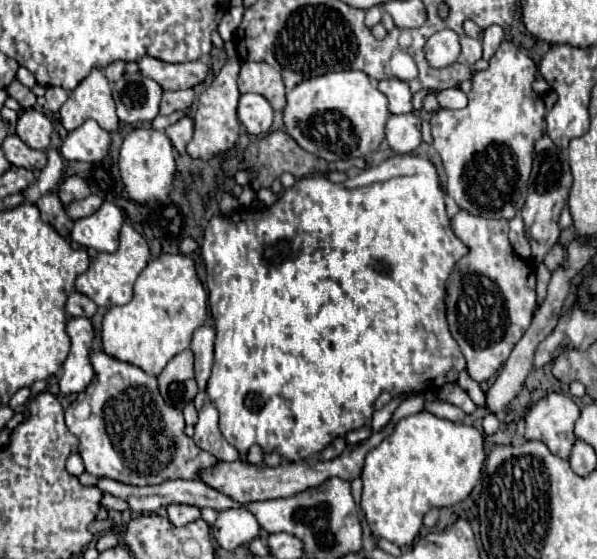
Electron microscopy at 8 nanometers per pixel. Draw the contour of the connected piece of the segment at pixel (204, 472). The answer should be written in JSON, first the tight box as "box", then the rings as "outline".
{"box":[199,445,363,505],"outline":[[[347,445],[347,449],[331,459],[331,461],[299,461],[299,463],[281,463],[277,467],[267,467],[267,465],[253,465],[247,461],[219,461],[213,467],[201,469],[199,471],[199,479],[221,491],[223,495],[235,499],[237,503],[245,505],[245,503],[253,503],[253,501],[263,501],[263,499],[279,499],[279,497],[291,497],[297,495],[301,491],[307,491],[311,487],[319,487],[323,481],[327,481],[329,477],[341,477],[341,479],[355,479],[359,477],[363,465],[361,465],[361,445]]]}

